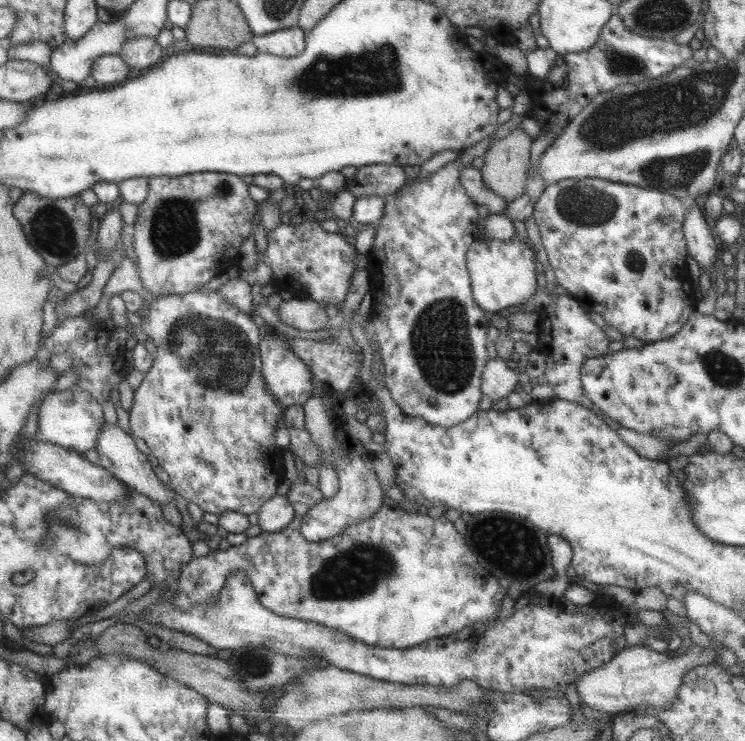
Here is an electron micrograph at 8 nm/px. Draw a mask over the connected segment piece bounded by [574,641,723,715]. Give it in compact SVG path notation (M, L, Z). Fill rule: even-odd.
M712 641L710 648L692 646L683 656L672 658L672 656L667 656L666 652L660 654L643 644L627 646L610 662L583 672L574 681L579 700L602 714L608 712L612 715L630 712L639 704L653 706L653 708L670 706L679 695L679 686L687 671L698 665L713 663L718 656L717 648L723 647L720 642Z

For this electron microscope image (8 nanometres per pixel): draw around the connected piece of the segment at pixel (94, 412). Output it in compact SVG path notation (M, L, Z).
M73 385L68 390L48 393L41 400L37 410L39 435L48 442L82 454L86 450L95 450L98 433L106 424L102 407L90 393L84 392L80 386Z

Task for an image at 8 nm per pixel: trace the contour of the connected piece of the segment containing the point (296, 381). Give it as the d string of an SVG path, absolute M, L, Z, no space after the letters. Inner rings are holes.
M271 330L264 333L259 344L262 361L261 373L264 383L266 383L266 389L275 398L281 410L284 410L284 414L289 406L294 404L303 405L312 396L313 391L312 377L310 375L312 372L309 366L303 360L299 359L298 353L289 350L289 346L285 342L287 338L288 336ZM275 332L277 332L279 338L273 340L270 336Z

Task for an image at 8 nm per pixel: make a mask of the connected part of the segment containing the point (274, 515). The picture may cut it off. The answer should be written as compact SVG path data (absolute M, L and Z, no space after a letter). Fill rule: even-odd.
M278 494L267 500L257 513L257 524L266 533L283 532L283 528L292 522L295 515L294 507L286 495Z

